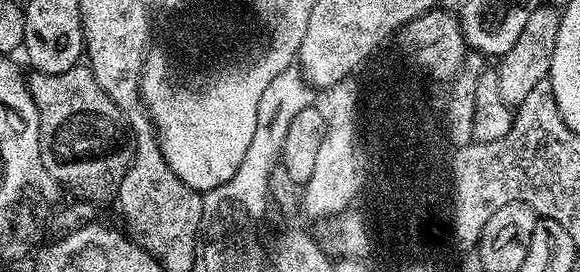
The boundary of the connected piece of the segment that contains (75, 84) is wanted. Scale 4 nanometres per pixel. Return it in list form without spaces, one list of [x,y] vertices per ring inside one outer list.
[[[78,66],[67,70],[63,74],[43,74],[42,72],[33,72],[32,75],[28,77],[27,80],[27,95],[37,103],[37,113],[39,114],[39,134],[35,138],[35,144],[38,144],[41,149],[39,149],[39,155],[41,158],[41,165],[45,168],[45,175],[49,177],[50,181],[56,182],[57,180],[61,184],[66,184],[71,191],[74,192],[74,197],[80,198],[82,201],[88,202],[94,206],[100,206],[100,204],[105,204],[108,202],[116,201],[117,191],[119,186],[123,182],[123,174],[127,174],[127,170],[131,166],[133,161],[133,142],[134,135],[125,119],[121,115],[121,107],[113,101],[106,92],[101,89],[95,82],[93,77],[93,71],[87,66]]]

